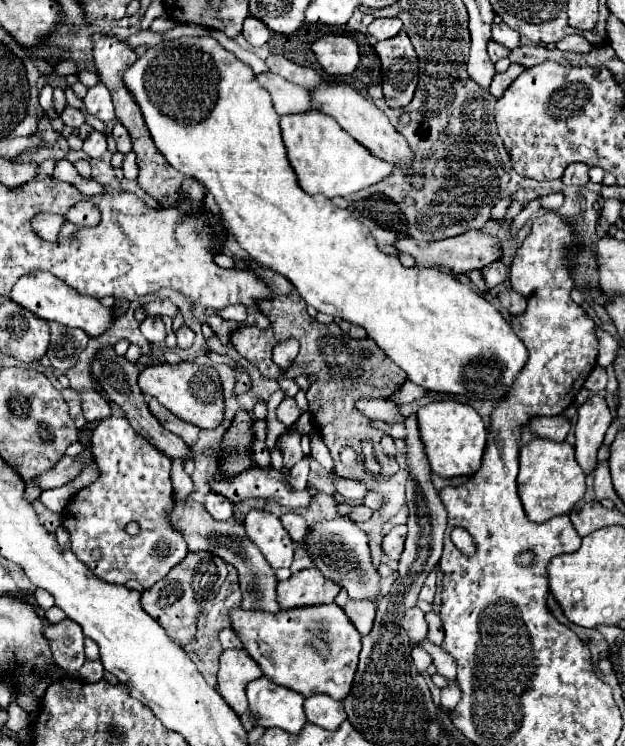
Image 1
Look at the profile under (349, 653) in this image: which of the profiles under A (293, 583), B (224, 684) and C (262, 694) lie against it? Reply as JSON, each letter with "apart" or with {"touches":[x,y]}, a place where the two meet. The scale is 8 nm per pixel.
{"A":{"touches":[308,605]},"B":{"touches":[253,659]},"C":{"touches":[284,686]}}

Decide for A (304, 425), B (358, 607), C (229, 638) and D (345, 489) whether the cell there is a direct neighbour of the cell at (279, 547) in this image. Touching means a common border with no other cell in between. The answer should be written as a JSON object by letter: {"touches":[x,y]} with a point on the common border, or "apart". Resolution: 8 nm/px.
{"A":"apart","B":"apart","C":"apart","D":"apart"}

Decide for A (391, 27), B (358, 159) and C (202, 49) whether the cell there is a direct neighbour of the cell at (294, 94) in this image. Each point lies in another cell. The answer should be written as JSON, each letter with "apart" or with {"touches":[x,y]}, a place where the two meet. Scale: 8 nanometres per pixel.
{"A":"apart","B":{"touches":[297,112]},"C":{"touches":[268,94]}}

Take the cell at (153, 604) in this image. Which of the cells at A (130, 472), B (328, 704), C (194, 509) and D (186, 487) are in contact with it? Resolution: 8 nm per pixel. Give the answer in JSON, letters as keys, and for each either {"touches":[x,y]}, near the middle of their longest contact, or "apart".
{"A":{"touches":[166,574]},"B":"apart","C":{"touches":[211,552]},"D":"apart"}

